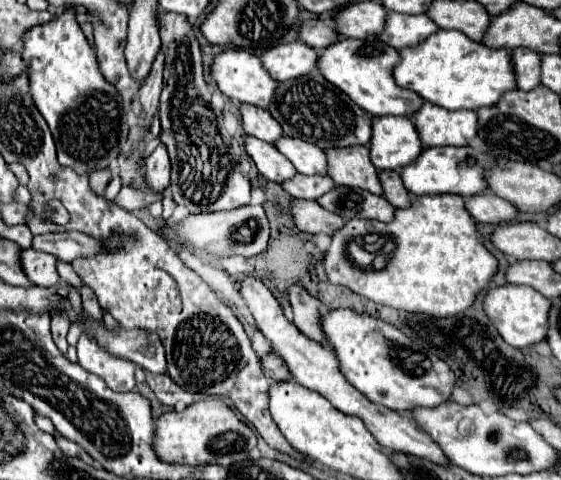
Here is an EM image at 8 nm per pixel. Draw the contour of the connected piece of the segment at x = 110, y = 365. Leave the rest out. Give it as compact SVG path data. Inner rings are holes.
M86 333L80 335L80 341L78 341L78 363L86 371L102 377L106 381L106 385L114 391L132 391L134 389L134 367L136 365L132 365L132 361L106 353Z

